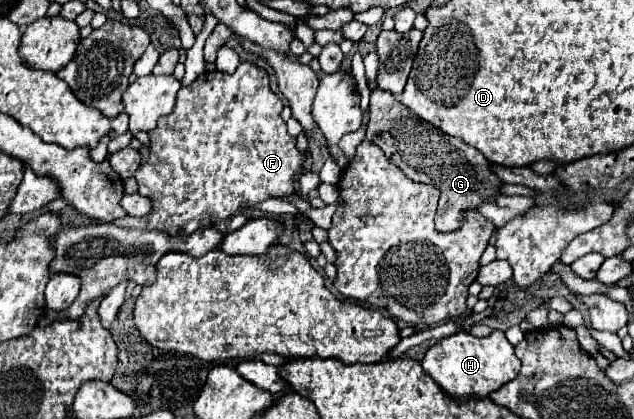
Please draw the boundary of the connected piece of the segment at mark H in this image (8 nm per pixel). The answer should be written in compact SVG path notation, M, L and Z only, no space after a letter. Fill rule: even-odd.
M494 329L488 337L474 337L460 331L432 345L422 359L422 369L452 397L488 397L490 391L518 375L520 359L514 355L514 347L500 329Z

